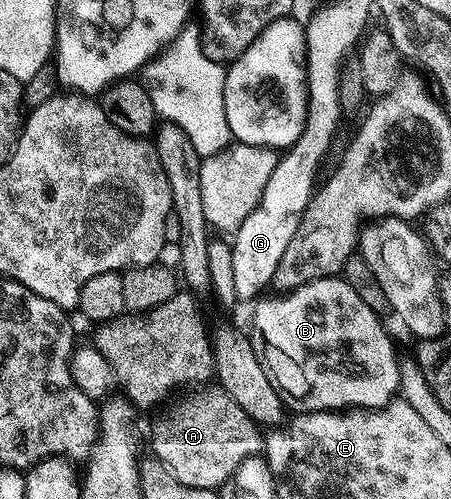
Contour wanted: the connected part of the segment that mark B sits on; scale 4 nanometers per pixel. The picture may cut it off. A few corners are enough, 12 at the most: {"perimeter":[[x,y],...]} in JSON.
{"perimeter":[[326,276],[254,309],[304,370],[313,411],[382,408],[399,353]]}

